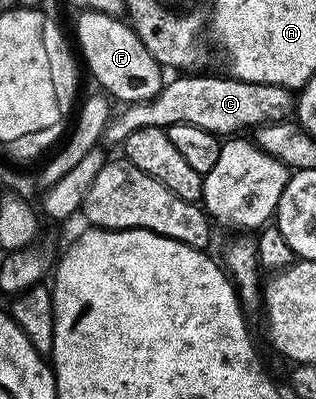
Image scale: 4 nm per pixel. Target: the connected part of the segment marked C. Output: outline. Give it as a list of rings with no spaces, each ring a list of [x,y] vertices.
[[[182,74],[176,79],[170,79],[163,85],[160,95],[156,99],[144,103],[127,105],[124,112],[113,117],[103,133],[105,143],[120,146],[135,130],[148,128],[169,128],[172,125],[194,125],[201,129],[208,130],[217,136],[232,136],[244,128],[252,130],[261,127],[263,124],[274,124],[276,121],[289,119],[296,108],[296,98],[293,91],[280,86],[272,86],[270,83],[252,83],[238,80],[234,77],[223,76],[202,76],[206,74]]]

